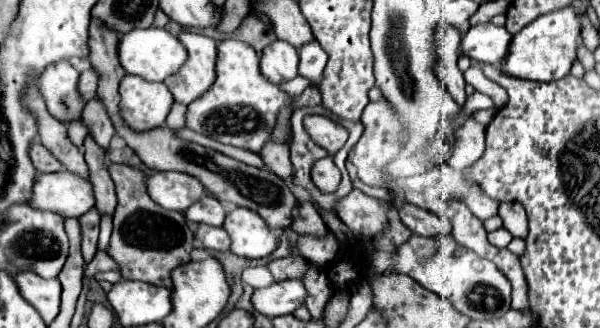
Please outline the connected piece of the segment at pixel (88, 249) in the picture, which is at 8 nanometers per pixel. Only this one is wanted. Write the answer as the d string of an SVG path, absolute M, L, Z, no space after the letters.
M96 208L80 216L80 224L82 224L82 254L86 262L92 262L92 258L98 252L98 232L100 232L100 214L96 212Z

